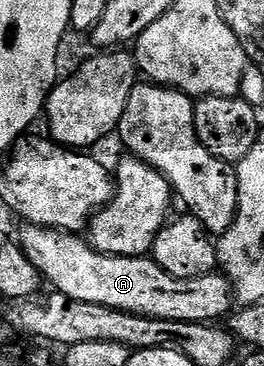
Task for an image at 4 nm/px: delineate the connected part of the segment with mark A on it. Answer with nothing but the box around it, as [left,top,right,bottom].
[18,223,233,324]

